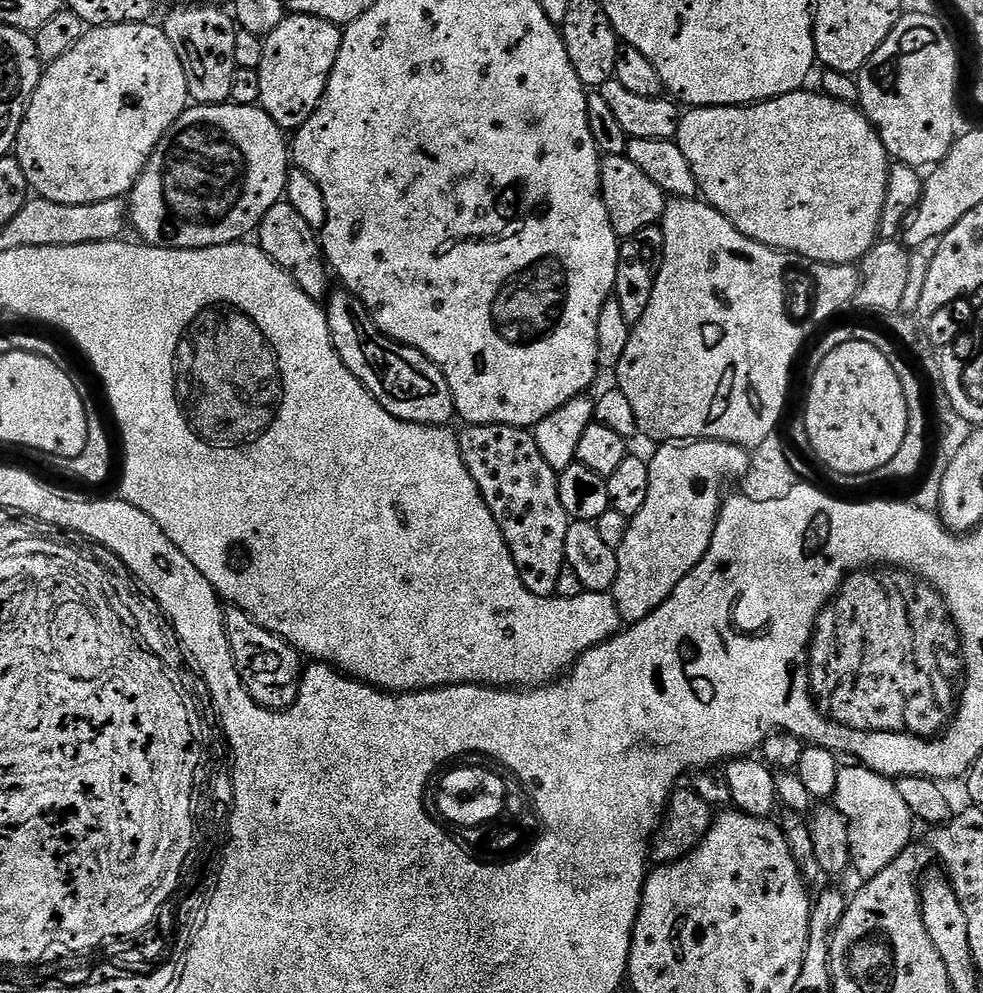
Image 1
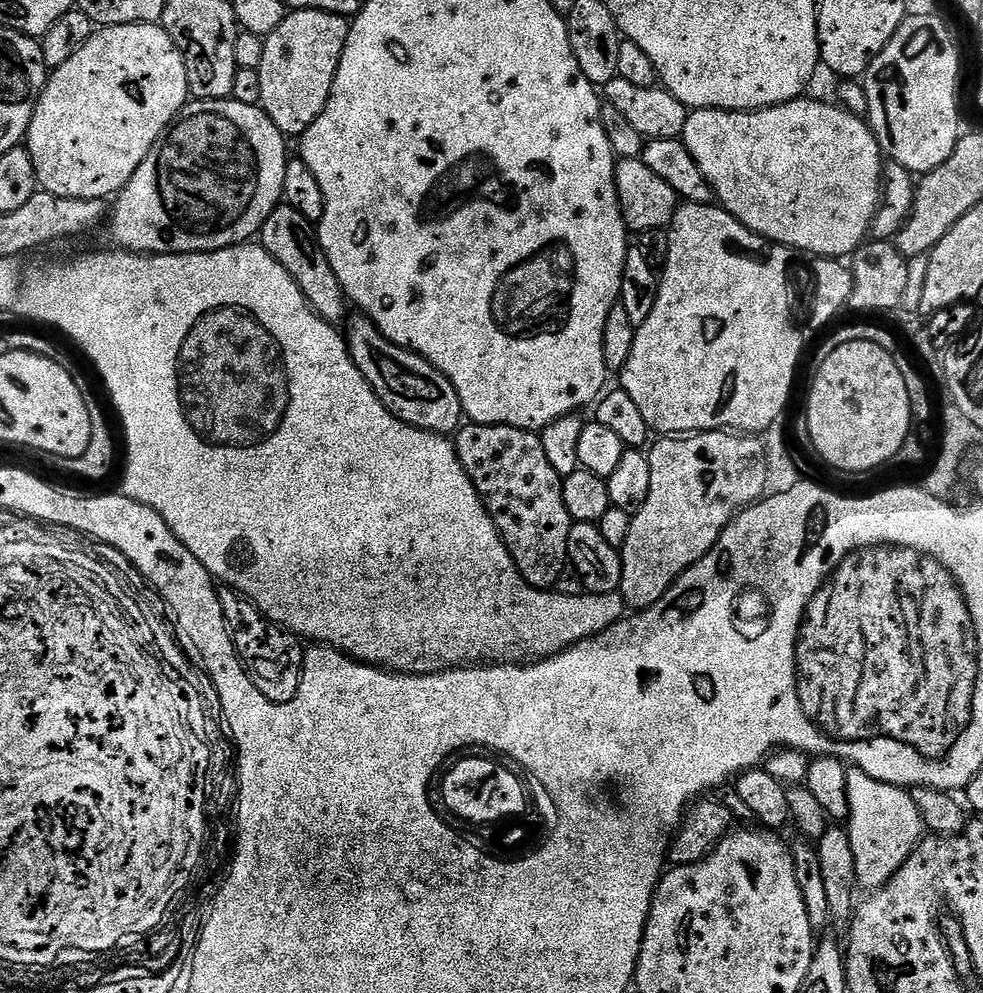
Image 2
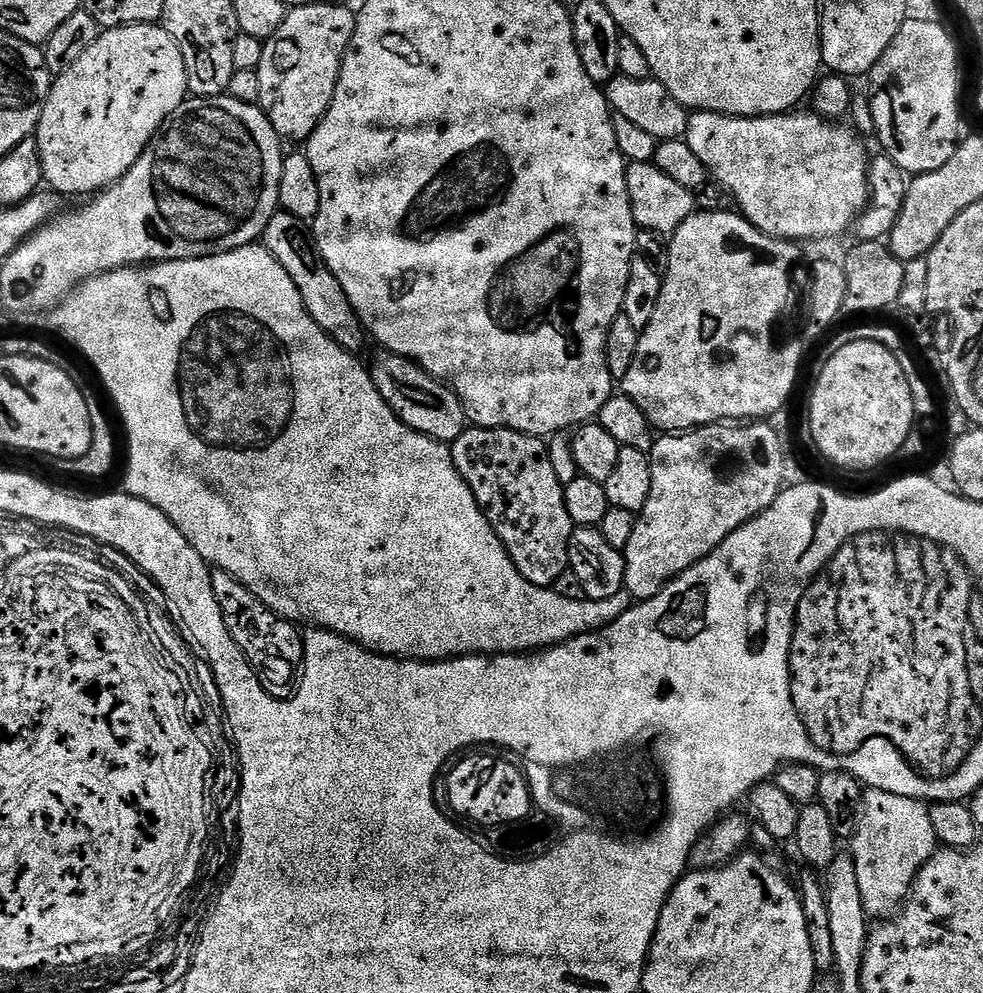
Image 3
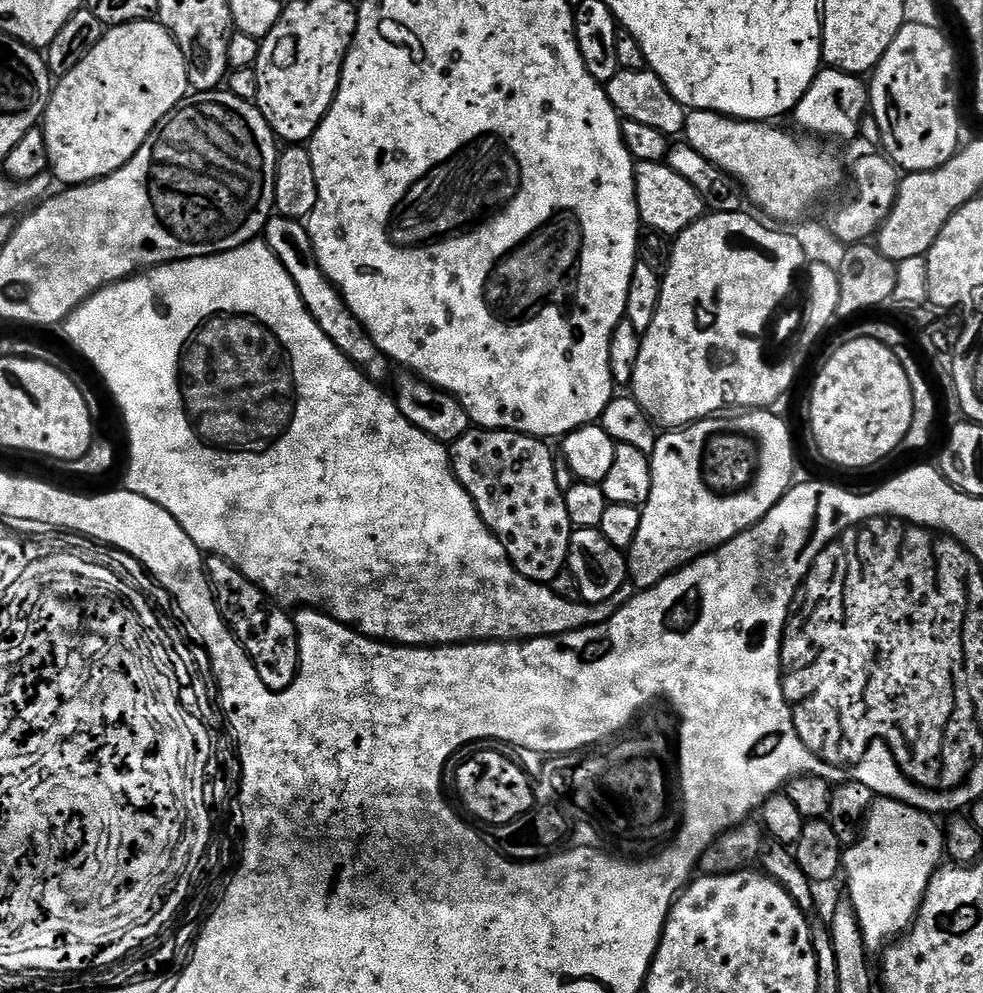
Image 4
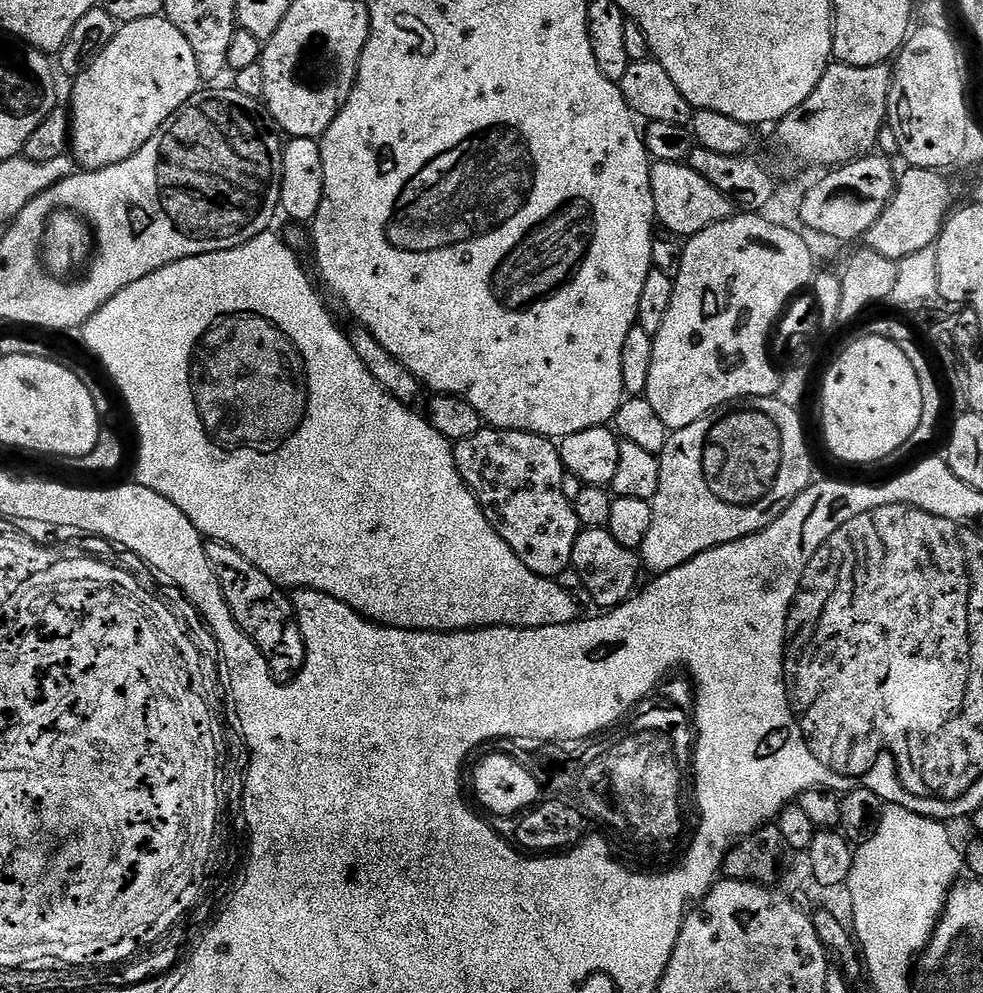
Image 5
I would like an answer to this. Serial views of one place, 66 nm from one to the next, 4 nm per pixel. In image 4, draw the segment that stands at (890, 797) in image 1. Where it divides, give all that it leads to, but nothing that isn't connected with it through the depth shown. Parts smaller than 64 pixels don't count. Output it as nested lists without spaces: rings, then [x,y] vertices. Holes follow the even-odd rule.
[[[876,798],[872,801],[860,839],[853,846],[844,848],[842,868],[846,876],[848,872],[848,896],[852,899],[849,900],[850,906],[856,912],[864,945],[868,947],[869,953],[883,953],[889,944],[903,937],[920,912],[920,904],[930,886],[930,878],[941,867],[946,856],[944,832],[941,825],[939,828],[932,820],[935,819],[929,813],[897,800]]]

